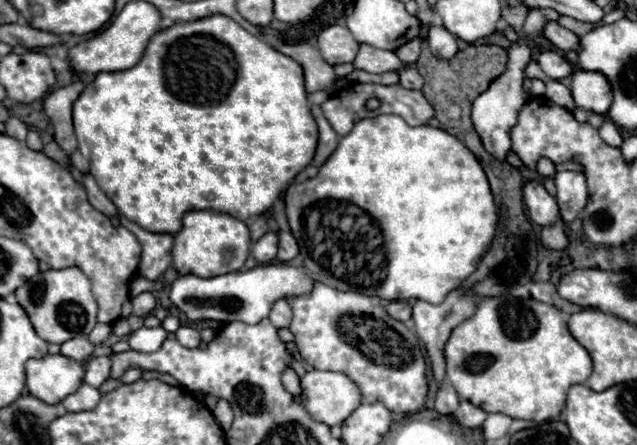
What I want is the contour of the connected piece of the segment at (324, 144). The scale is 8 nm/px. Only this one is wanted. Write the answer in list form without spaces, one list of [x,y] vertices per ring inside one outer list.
[[[314,105],[312,107],[312,115],[314,115],[314,119],[318,123],[318,129],[320,129],[320,141],[318,141],[318,149],[316,149],[316,157],[314,157],[312,165],[314,167],[320,167],[332,155],[332,151],[338,147],[338,141],[340,139],[338,139],[336,131],[330,127],[330,123],[324,119],[320,107]]]

